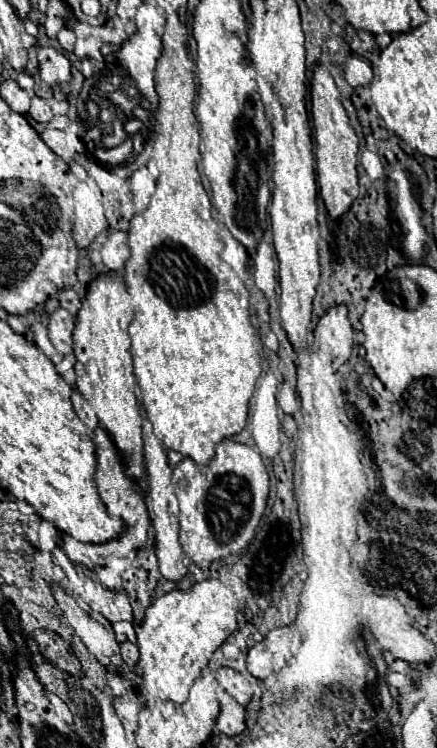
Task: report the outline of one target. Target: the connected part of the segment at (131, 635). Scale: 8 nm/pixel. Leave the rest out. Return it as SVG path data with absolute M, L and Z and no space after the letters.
M119 621L119 623L115 623L113 627L115 627L115 635L117 635L117 641L119 641L119 643L137 641L135 629L133 629L133 623L131 623L131 621Z

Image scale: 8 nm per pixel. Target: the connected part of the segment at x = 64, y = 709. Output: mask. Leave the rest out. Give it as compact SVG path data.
M47 692L47 697L49 697L55 713L59 715L61 719L65 719L67 723L73 723L73 714L67 704L55 694L51 695L51 693Z

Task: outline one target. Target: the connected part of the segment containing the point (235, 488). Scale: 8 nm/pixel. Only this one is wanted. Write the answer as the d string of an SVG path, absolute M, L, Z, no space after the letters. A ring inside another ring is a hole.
M223 439L215 447L215 455L209 463L199 465L189 457L177 463L173 469L173 481L177 483L177 497L179 497L179 507L181 507L181 545L183 545L185 555L193 563L205 569L215 559L225 555L221 545L231 545L231 553L239 553L249 543L265 511L265 501L267 501L267 491L269 491L269 475L263 467L257 447L243 445L233 439Z

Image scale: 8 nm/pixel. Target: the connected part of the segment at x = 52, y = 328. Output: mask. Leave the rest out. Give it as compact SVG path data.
M59 307L55 313L49 317L49 339L53 341L53 347L63 355L71 355L73 343L71 343L71 333L75 327L73 315L69 315L67 309Z

